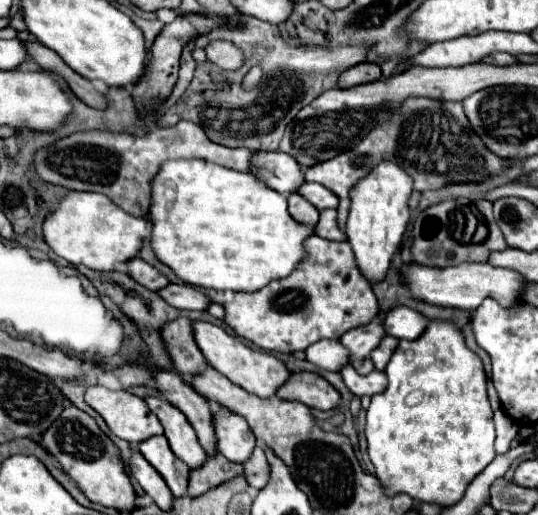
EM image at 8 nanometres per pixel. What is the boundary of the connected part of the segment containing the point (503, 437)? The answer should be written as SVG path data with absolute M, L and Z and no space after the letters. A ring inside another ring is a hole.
M502 409L494 413L494 423L496 423L496 451L506 453L510 449L510 441L518 435L518 423L510 419Z

